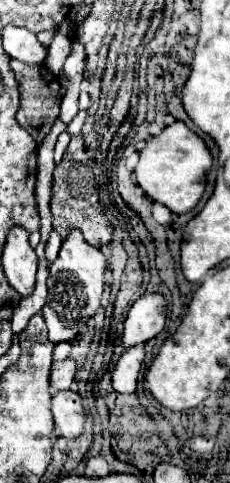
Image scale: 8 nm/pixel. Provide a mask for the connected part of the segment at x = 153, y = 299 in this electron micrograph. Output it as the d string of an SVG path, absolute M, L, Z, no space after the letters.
M160 293L142 295L126 315L122 329L124 347L134 347L156 337L166 323L166 299Z

